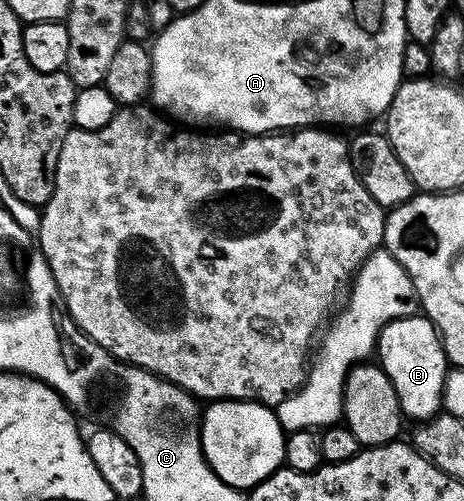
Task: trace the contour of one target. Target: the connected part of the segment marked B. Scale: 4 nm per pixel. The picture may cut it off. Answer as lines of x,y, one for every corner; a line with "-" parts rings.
419,312
384,324
378,337
376,358
382,371
392,380
400,408
407,419
433,418
443,409
448,363
442,347
442,335
425,314

